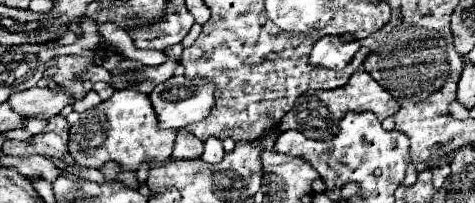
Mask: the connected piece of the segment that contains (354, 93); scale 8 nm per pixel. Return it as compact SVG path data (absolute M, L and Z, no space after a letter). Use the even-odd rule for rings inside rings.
M356 71L348 85L332 89L332 91L310 91L302 97L298 97L294 109L290 113L286 113L278 125L278 131L288 131L288 129L296 129L300 133L304 133L308 139L316 139L316 141L330 141L336 137L338 133L338 121L350 113L350 111L372 111L380 121L394 115L400 109L398 101L386 91L382 89L366 71Z

